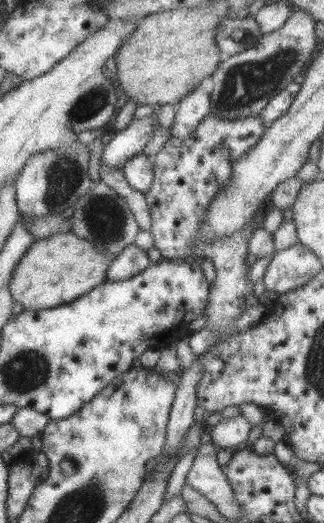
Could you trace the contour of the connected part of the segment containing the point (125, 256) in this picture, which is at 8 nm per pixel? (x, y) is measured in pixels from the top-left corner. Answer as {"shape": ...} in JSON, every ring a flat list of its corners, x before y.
{"shape":[[135,245,127,246,105,270,105,280,116,281,141,272,150,264,147,252]]}

